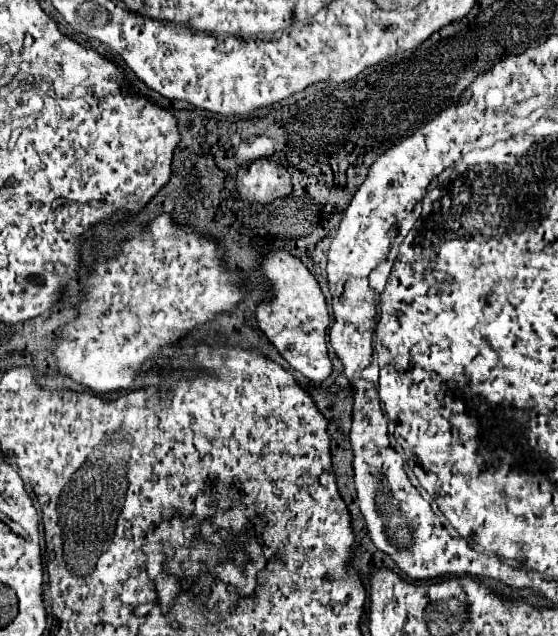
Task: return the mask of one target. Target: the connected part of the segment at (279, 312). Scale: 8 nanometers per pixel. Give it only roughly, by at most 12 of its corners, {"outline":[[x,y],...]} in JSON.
{"outline":[[287,251],[259,267],[273,299],[259,329],[307,379],[329,377],[329,311],[319,283]]}

